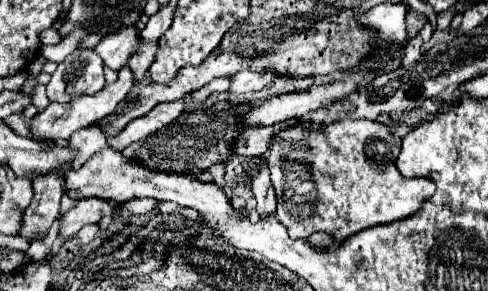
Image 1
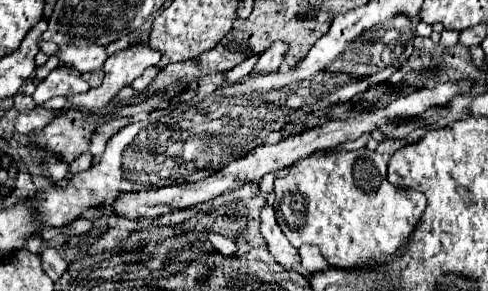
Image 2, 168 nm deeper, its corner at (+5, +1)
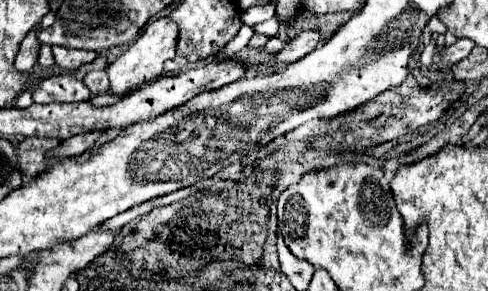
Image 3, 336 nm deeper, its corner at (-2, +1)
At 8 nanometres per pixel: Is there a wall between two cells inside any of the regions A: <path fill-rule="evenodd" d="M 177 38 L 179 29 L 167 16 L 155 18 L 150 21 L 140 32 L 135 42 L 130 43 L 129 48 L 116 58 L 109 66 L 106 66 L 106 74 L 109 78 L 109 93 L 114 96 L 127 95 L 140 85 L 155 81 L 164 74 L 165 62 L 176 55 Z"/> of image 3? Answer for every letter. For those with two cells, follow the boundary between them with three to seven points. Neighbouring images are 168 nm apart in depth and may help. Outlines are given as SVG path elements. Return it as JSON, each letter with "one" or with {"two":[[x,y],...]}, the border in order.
{"A":"one"}

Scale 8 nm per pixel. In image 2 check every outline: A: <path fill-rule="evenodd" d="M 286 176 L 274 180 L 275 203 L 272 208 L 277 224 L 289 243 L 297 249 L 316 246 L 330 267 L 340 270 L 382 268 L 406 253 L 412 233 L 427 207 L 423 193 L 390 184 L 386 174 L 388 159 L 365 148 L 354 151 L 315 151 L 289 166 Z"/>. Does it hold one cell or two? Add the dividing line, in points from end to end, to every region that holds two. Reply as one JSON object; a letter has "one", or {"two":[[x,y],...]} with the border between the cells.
{"A":"one"}

